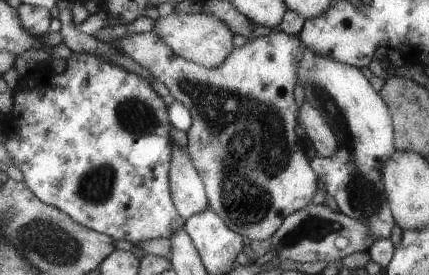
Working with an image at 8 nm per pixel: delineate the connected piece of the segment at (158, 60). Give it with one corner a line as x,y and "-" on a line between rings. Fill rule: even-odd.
273,29
269,35
257,38
251,43
247,43
243,47
233,50
229,59
216,68
206,68
201,64
190,62
181,56
175,55
172,51
172,47
153,30
150,32
127,33
126,35
119,36
107,43
115,47
117,51
134,59
139,65
145,67
147,71
150,71
155,79
163,82
169,88
170,94
174,97
173,99
180,101
184,106
187,106
187,109
191,112
192,123
186,131
186,134
188,135
188,146
186,147
186,150
196,166
197,173
199,173
203,180
204,188
209,199
208,207
214,212
217,212
219,217
222,217
222,220
227,224
227,227
230,227
231,231
234,231
243,237
247,237
247,239
250,239
251,241
253,239
259,239
259,241
261,241
261,239
269,239
269,237
272,237
272,235
280,229
285,218
309,205
309,201
313,199
315,191
318,190
318,173
312,165
309,165
309,159
307,159
305,153
303,153
303,149
301,149
301,145
299,145
299,137
297,137
297,132
295,131
296,122
298,121
299,107
294,96
294,89
297,86
296,73
298,61
301,59
306,48
298,35
288,35
279,29

